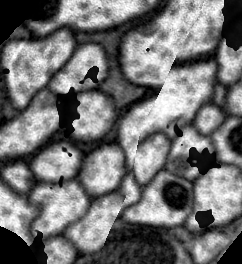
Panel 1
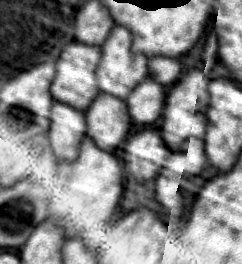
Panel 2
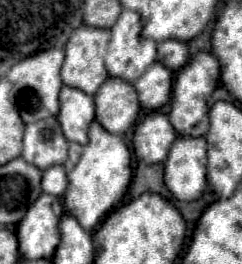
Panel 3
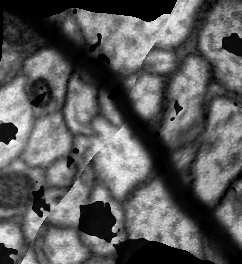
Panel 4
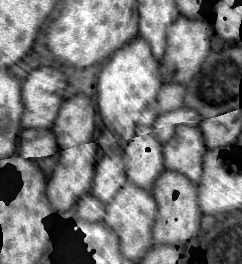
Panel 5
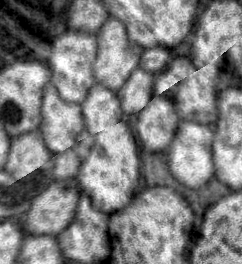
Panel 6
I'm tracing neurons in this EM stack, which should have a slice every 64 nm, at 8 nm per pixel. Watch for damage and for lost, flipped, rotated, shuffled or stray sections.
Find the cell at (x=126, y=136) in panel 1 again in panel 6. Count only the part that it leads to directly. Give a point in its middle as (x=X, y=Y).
(x=110, y=173)

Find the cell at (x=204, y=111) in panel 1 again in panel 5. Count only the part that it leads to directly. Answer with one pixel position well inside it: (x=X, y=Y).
(x=169, y=99)

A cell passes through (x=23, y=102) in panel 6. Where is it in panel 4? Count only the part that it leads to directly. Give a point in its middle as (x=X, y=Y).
(x=48, y=72)

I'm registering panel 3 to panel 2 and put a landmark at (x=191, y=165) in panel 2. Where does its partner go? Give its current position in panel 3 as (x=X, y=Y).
(x=194, y=189)

